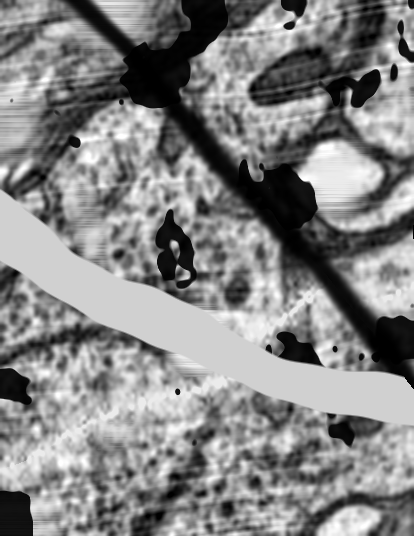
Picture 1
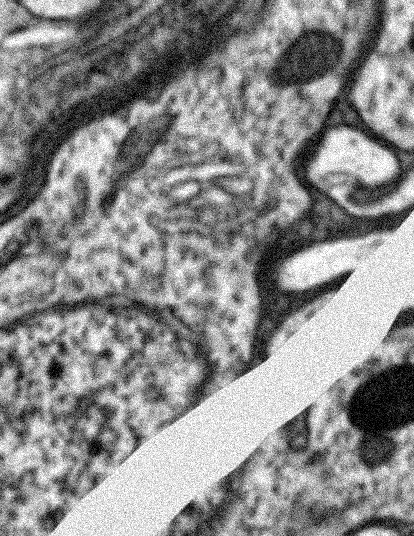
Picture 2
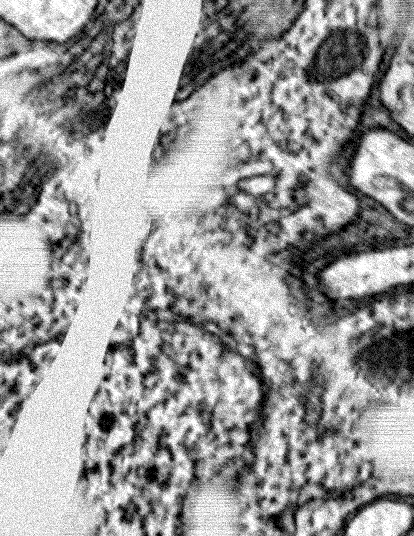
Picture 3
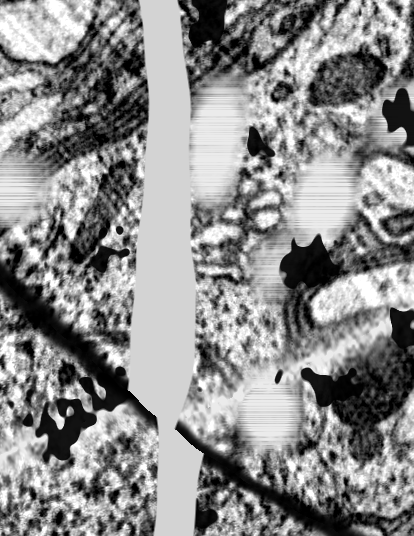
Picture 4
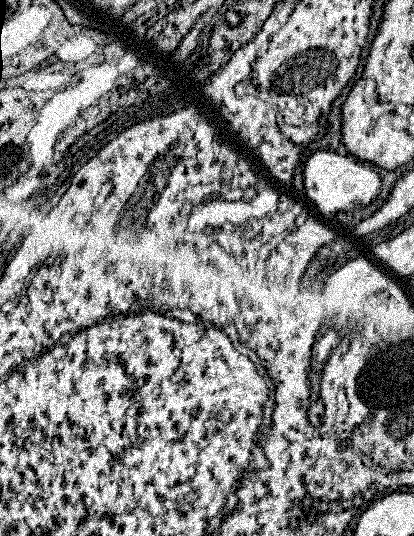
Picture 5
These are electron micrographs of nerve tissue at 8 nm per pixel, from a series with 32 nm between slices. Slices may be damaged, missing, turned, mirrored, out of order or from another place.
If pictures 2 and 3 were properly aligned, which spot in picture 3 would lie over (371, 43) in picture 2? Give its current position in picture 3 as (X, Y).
(393, 42)

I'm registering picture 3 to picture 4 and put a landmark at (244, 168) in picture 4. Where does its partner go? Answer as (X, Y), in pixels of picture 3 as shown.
(246, 137)

